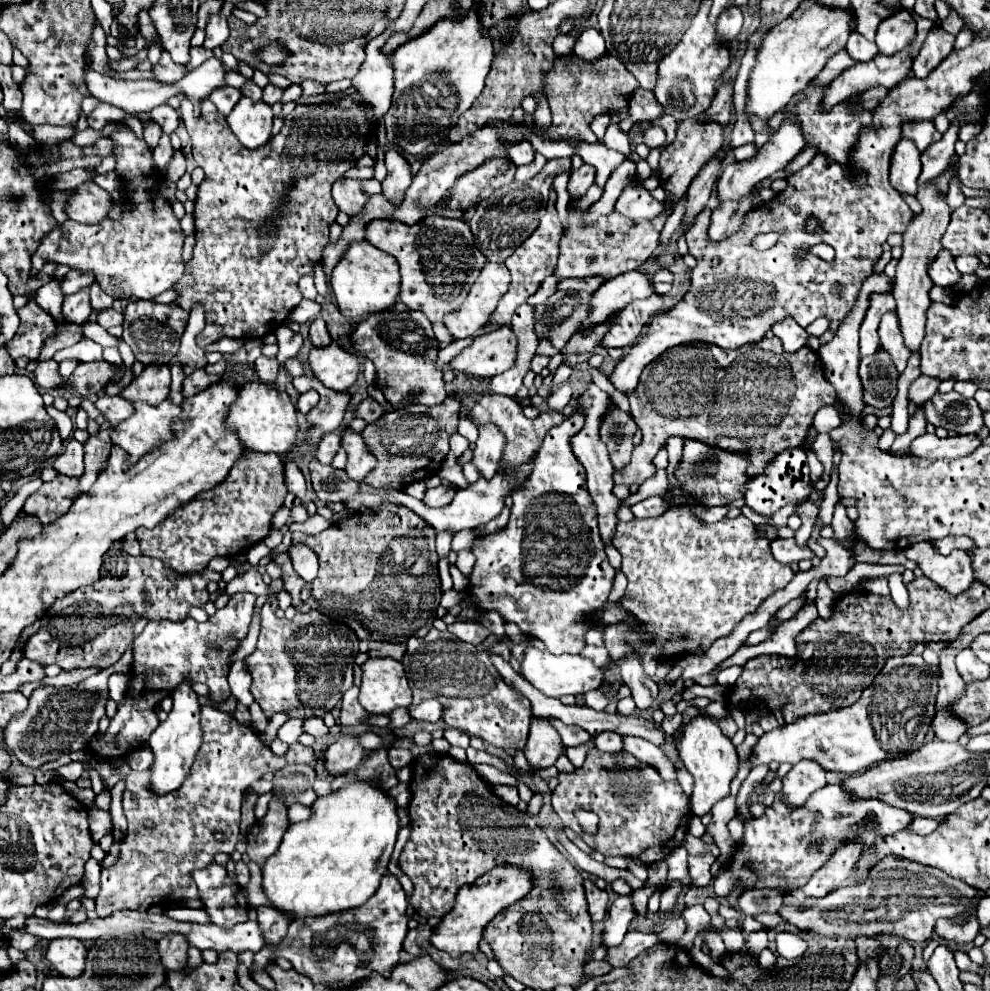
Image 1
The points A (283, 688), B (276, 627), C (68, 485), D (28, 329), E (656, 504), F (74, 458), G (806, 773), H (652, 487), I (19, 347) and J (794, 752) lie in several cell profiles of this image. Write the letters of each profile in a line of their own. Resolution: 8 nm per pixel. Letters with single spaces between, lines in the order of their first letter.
A B
C
D I
E
F
G
H
J

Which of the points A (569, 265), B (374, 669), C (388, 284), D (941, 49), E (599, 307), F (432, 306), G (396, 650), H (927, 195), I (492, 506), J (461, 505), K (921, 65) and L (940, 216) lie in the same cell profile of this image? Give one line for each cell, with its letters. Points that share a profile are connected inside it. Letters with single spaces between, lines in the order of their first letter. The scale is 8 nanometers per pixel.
A
B
C
D K
E
F
G
H L
I J

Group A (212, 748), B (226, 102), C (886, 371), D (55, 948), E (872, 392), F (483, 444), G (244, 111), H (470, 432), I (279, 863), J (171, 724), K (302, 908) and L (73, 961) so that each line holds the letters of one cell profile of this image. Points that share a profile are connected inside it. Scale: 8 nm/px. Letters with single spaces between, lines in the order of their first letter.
A
B
C E
D L
F
G
H
I K
J

